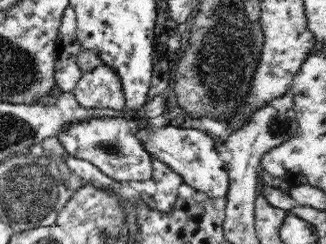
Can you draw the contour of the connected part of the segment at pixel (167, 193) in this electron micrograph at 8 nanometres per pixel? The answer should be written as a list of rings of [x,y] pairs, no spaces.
[[[153,159],[152,179],[156,184],[156,193],[150,200],[153,207],[159,212],[168,212],[171,215],[175,200],[179,196],[177,190],[184,183],[182,176],[173,172],[164,162]]]

